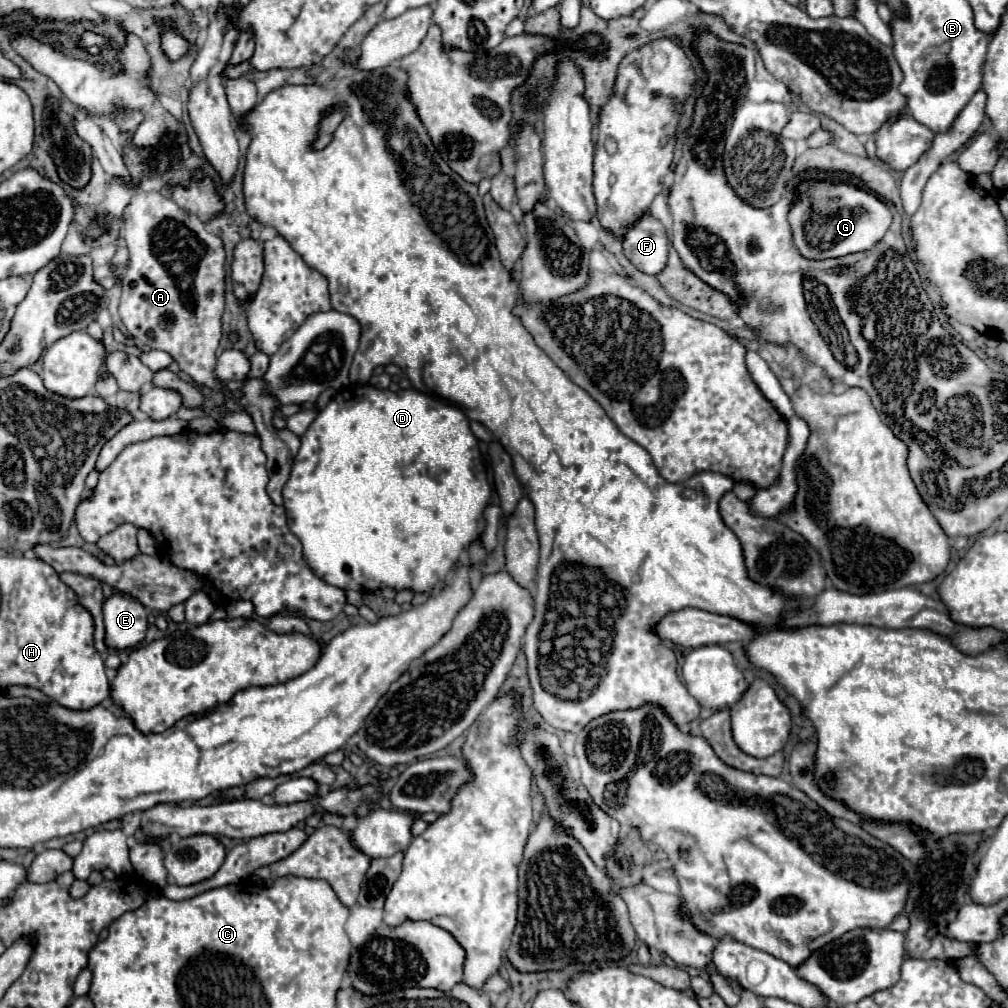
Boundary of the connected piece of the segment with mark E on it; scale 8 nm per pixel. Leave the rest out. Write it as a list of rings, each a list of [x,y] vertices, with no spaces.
[[[113,595],[103,603],[105,643],[109,649],[133,649],[147,633],[147,609],[133,597]]]

